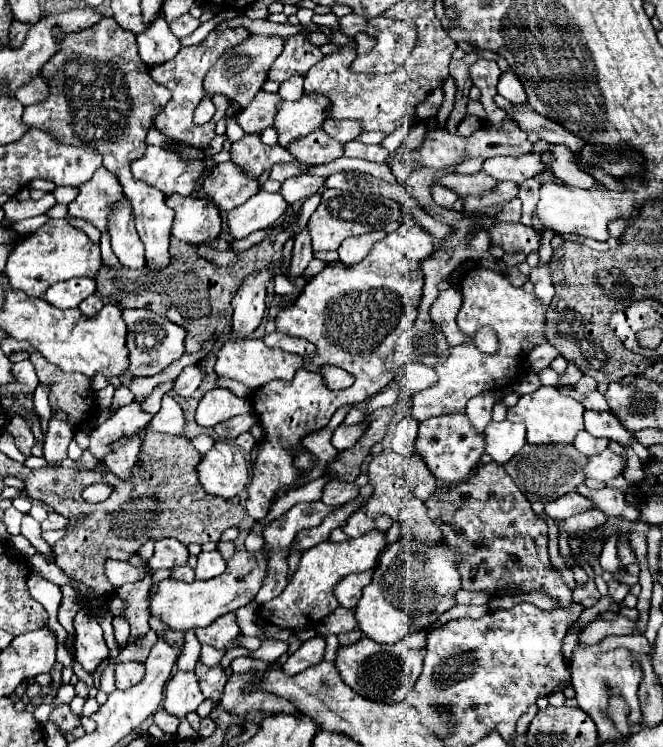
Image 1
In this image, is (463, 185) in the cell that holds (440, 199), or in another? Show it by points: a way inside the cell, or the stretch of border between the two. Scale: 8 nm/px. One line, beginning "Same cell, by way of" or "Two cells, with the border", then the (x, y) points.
Two cells, with the border (434, 186), (442, 186), (448, 188), (449, 190), (456, 192), (458, 197)

